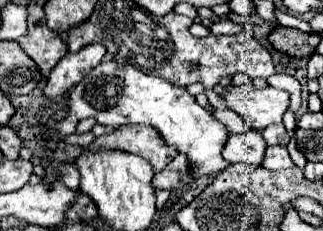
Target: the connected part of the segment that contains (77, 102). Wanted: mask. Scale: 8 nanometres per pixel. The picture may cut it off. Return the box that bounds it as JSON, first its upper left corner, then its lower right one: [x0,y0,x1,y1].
[55,63,229,177]

